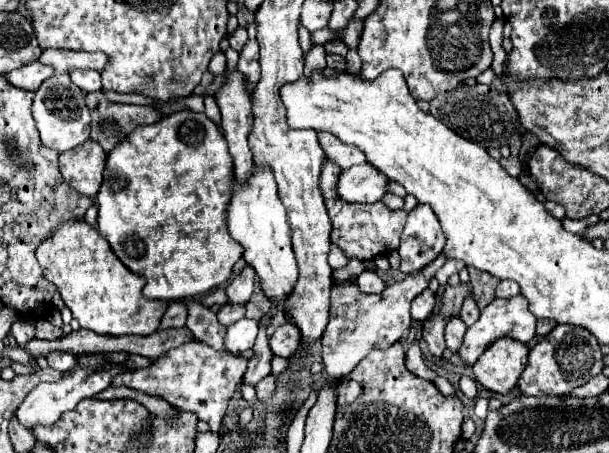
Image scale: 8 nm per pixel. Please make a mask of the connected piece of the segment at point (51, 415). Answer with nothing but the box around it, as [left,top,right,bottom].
[17,354,153,428]

